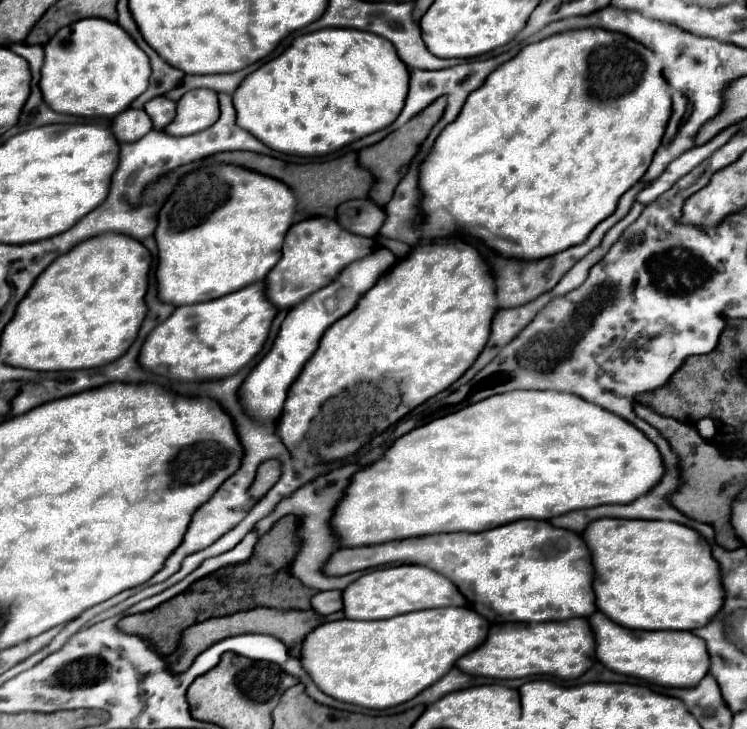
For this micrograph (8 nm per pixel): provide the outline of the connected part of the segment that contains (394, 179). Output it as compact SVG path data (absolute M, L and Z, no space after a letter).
M438 97L432 105L428 105L428 107L422 109L416 117L412 117L412 121L408 121L408 123L402 125L400 129L392 131L392 133L390 133L388 137L384 137L380 143L370 145L370 147L366 147L366 149L360 151L360 165L366 167L366 169L372 169L372 171L378 175L374 187L370 189L370 199L376 201L376 205L384 207L384 205L392 199L392 193L394 193L396 185L400 183L400 179L402 179L402 175L404 175L404 169L402 169L402 167L408 165L408 163L414 159L414 155L418 153L418 147L424 143L424 139L428 137L428 133L432 131L432 127L440 121L446 105L448 105L446 97Z

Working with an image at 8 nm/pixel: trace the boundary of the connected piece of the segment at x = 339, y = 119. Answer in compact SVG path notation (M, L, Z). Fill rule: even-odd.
M336 27L320 29L320 31L298 37L288 51L284 51L280 57L264 63L260 69L250 73L238 85L238 89L232 95L234 97L234 109L236 109L236 125L240 125L242 129L248 129L256 139L260 139L262 143L266 143L268 147L272 147L280 153L300 155L300 157L324 157L324 155L330 155L330 153L350 145L352 141L358 141L358 139L390 125L400 115L400 111L404 107L404 99L406 99L406 93L408 93L408 79L410 79L408 67L400 61L400 57L396 57L396 49L384 37L368 33L368 31L360 31L360 29L336 29Z

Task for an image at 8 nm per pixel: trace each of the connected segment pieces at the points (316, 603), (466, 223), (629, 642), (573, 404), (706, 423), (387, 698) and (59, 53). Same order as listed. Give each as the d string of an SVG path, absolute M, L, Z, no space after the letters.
M322 591L310 599L310 605L320 615L330 615L342 609L342 593L340 591Z
M596 27L570 29L564 33L546 37L538 43L526 45L516 57L512 57L510 61L502 63L496 71L492 71L480 89L476 89L474 93L468 95L468 101L464 103L458 119L440 133L430 155L422 163L420 189L424 191L424 201L422 201L424 215L420 217L422 219L420 237L422 239L450 237L450 235L458 235L464 231L468 235L484 239L484 243L488 247L492 247L494 251L498 251L500 255L516 257L516 259L540 259L540 257L548 257L558 251L564 251L572 245L578 245L590 235L590 231L600 221L604 221L606 217L610 217L614 213L618 199L642 179L642 175L650 167L652 157L662 141L670 113L672 113L670 91L668 91L668 83L662 75L662 65L660 65L658 57L648 47L630 39L624 33L604 31L604 29L596 29Z
M600 611L592 613L592 617L588 621L592 625L592 631L596 633L598 661L616 673L638 677L638 679L644 679L648 683L662 685L662 687L692 687L692 685L698 685L698 681L708 673L706 643L700 641L700 637L692 635L690 631L634 631L634 629L626 629L622 625L616 625Z
M512 391L512 393L492 395L484 401L464 407L456 413L432 419L430 423L420 425L420 427L412 429L410 433L402 435L400 439L396 439L380 459L376 459L374 463L370 463L368 467L364 467L352 475L352 481L344 489L344 495L332 513L332 529L336 529L336 533L340 533L340 547L378 545L384 541L400 541L400 539L422 537L422 535L432 535L432 533L452 533L452 531L478 533L478 531L492 529L496 525L506 525L508 521L518 521L524 517L552 519L552 517L564 515L574 509L588 509L588 507L594 507L594 505L598 507L598 505L606 505L606 503L630 503L630 501L642 497L644 493L648 493L648 489L652 489L652 485L656 485L656 481L660 481L662 475L664 475L664 467L660 465L660 453L656 453L656 447L652 447L652 443L648 439L644 439L642 431L638 431L634 425L630 425L622 417L618 417L594 403L588 403L588 401L580 399L578 395L570 395L570 393Z
M703 418L696 423L696 428L704 439L712 439L716 434L716 427L712 419Z
M442 607L442 609L426 609L412 611L404 615L396 615L380 621L350 621L340 619L332 623L322 623L310 635L306 635L302 643L300 663L308 669L308 675L316 683L316 687L340 701L354 705L400 705L410 701L420 691L436 683L442 675L446 675L458 657L470 653L488 633L488 621L468 607Z
M82 19L62 27L44 45L44 65L40 71L40 91L44 103L56 111L76 117L116 117L148 89L148 55L120 29L106 19Z

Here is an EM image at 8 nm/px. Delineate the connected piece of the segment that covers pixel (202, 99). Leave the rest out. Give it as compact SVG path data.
M194 89L178 101L176 117L164 127L164 133L176 137L192 135L200 129L208 129L216 117L220 117L218 95L210 89Z

